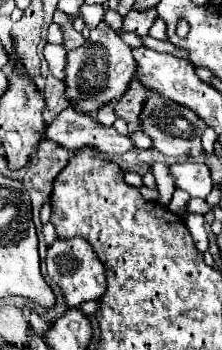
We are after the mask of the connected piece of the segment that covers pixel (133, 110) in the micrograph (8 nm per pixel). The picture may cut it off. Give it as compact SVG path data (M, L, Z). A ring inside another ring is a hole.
M130 80L126 94L116 104L116 116L124 118L128 124L136 122L140 118L146 98L148 98L148 90L138 80Z

